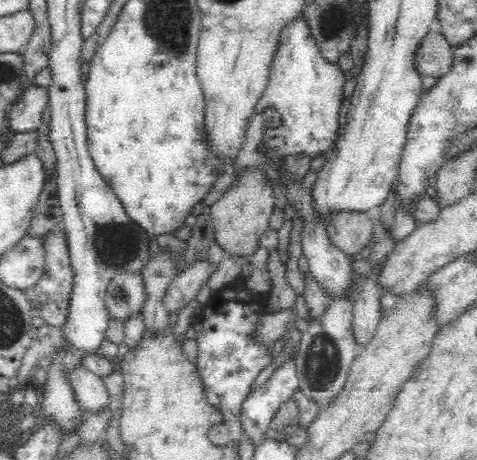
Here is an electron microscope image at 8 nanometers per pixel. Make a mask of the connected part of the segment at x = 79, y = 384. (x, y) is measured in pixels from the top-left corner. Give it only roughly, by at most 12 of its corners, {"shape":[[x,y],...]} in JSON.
{"shape":[[83,366],[67,375],[83,411],[108,407],[102,376]]}

